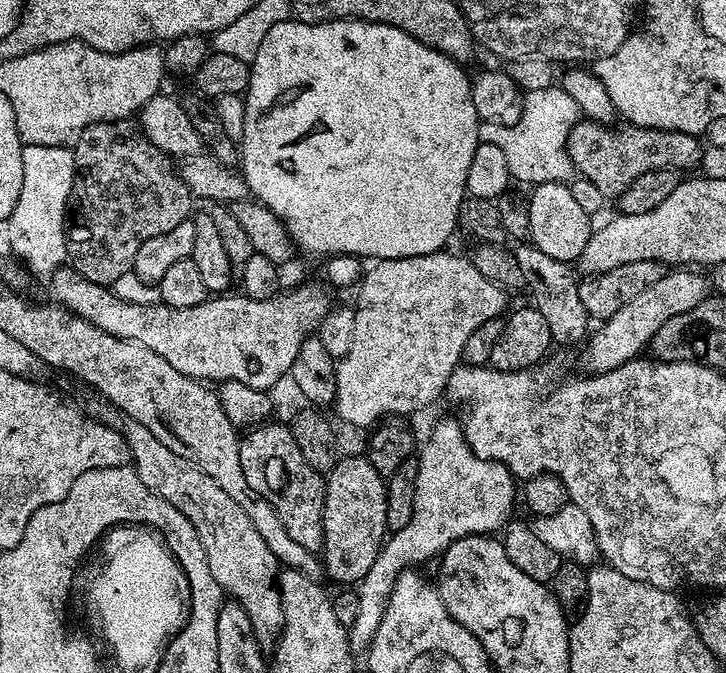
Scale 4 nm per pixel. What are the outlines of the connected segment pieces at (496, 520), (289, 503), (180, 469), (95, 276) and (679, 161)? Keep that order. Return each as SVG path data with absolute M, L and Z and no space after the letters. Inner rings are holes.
M440 420L432 428L428 441L423 441L418 452L416 466L416 493L414 494L414 518L410 526L402 526L402 530L391 533L385 539L378 558L374 558L374 566L366 570L366 574L358 582L355 589L358 598L358 618L348 629L348 643L352 645L353 653L367 653L372 645L374 634L382 622L382 614L388 605L390 594L403 572L415 569L416 564L423 560L439 557L454 542L467 536L486 536L496 534L503 529L509 520L513 519L512 507L518 504L518 480L504 464L493 460L483 460L470 450L468 441L464 438L461 421Z
M265 422L247 429L240 437L240 453L242 454L242 470L246 474L246 482L250 482L250 490L262 494L266 502L272 504L273 510L282 518L282 526L298 546L306 546L306 550L319 553L324 546L324 485L325 477L311 468L310 463L302 456L298 443L294 440L287 423L272 424Z
M130 419L123 421L122 435L128 443L128 455L131 467L135 468L138 478L142 478L142 486L158 498L170 502L194 526L198 538L202 542L202 550L206 550L206 562L210 562L210 574L214 574L214 582L218 582L221 593L236 600L250 614L250 622L258 634L260 647L268 650L280 638L284 629L284 615L282 614L282 598L278 577L282 565L276 555L262 542L262 534L254 530L254 522L246 518L246 510L233 502L222 491L222 486L210 478L210 474L202 474L198 466L186 462L174 450L162 446L142 422Z
M125 118L91 124L86 130L82 130L74 151L76 228L69 227L66 232L68 260L72 271L82 278L95 284L112 286L122 274L131 272L134 254L138 254L138 246L142 246L146 238L154 238L154 234L166 234L166 230L174 230L178 222L193 215L194 197L174 167L173 157L167 156L162 150L158 150L158 146L154 146L154 142L147 140L135 119Z
M583 119L571 128L567 139L573 169L596 185L605 198L617 198L642 174L662 168L697 171L704 156L703 141L695 134L642 128L624 124L622 128ZM701 140L701 142L699 141Z

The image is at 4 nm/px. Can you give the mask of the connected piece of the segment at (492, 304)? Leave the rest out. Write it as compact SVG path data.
M448 251L431 252L423 258L411 260L381 260L372 266L376 268L369 267L366 275L361 279L358 285L360 304L358 303L358 314L354 318L354 346L350 350L350 354L343 357L342 362L336 365L336 398L334 401L334 409L336 408L337 414L344 420L352 420L354 427L366 427L365 429L367 429L368 420L379 422L384 419L386 414L409 414L408 412L418 411L423 404L434 403L439 396L442 396L442 390L447 389L450 374L454 374L456 367L463 361L464 347L470 338L470 330L478 330L478 326L482 322L501 315L500 311L504 308L505 289L499 284L489 284L487 278L472 267L471 259L456 260L455 254Z

